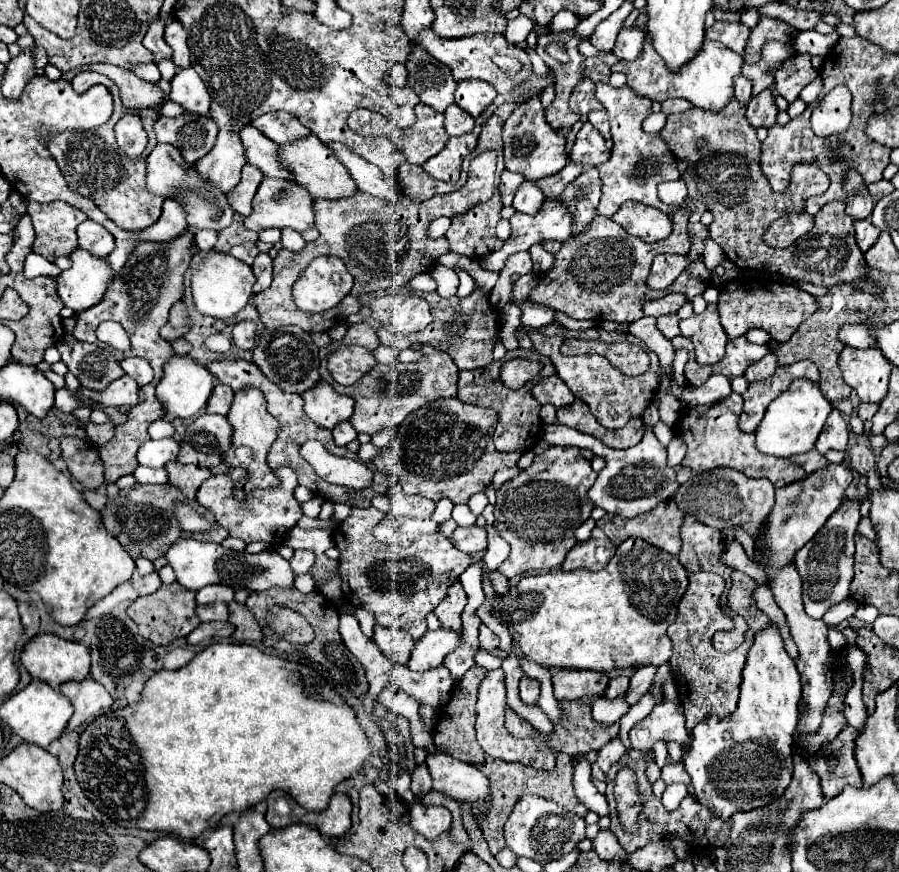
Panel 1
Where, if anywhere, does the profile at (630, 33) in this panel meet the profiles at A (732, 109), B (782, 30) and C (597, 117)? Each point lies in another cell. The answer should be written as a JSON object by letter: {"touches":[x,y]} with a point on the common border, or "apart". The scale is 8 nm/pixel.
{"A":"apart","B":"apart","C":"apart"}

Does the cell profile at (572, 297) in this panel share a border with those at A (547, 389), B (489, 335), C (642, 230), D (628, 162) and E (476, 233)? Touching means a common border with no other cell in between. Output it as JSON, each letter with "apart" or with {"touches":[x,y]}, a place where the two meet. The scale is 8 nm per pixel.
{"A":"apart","B":"apart","C":{"touches":[638,236]},"D":{"touches":[604,216]},"E":"apart"}

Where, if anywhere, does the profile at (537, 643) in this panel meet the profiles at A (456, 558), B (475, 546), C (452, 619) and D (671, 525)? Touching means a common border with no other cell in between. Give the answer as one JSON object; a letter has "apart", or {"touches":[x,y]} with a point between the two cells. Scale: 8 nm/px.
{"A":"apart","B":"apart","C":"apart","D":{"touches":[653,545]}}

